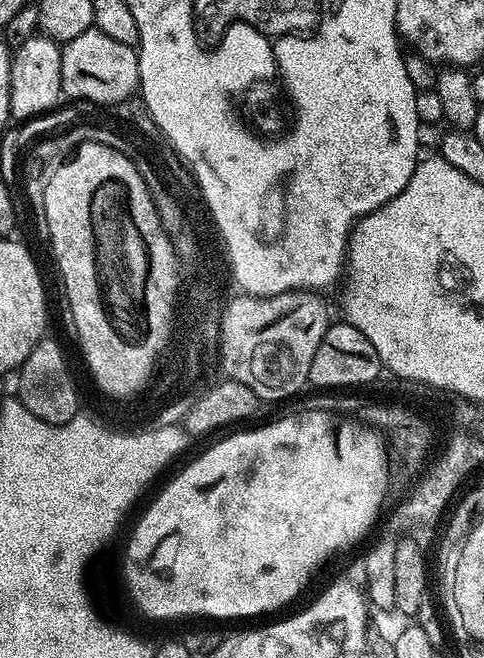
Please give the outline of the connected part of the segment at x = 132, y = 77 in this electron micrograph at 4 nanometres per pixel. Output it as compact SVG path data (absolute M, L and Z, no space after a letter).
M93 26L78 34L78 38L67 41L61 47L60 57L60 91L65 97L73 96L76 100L89 100L92 104L113 106L137 95L140 86L140 57L133 45L114 42L114 38L102 34L102 30Z

